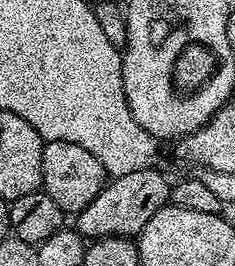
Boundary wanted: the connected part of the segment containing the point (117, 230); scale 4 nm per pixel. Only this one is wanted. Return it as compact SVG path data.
M152 165L137 169L133 173L114 176L107 186L101 189L101 193L93 197L91 204L74 216L74 230L87 241L101 239L104 235L138 237L149 217L153 217L153 213L168 206L171 201L172 180L167 180L157 168L158 166Z

